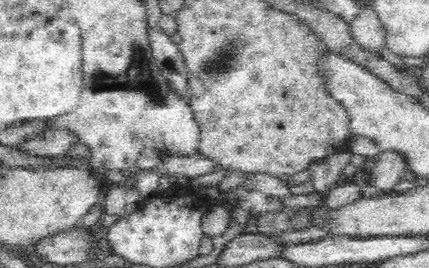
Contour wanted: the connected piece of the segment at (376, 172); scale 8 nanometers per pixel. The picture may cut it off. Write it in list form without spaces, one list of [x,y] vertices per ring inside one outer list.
[[[384,150],[377,157],[376,167],[371,171],[370,177],[367,177],[366,180],[376,186],[383,194],[387,194],[392,191],[392,188],[400,180],[409,176],[409,164],[405,154],[401,152]]]

